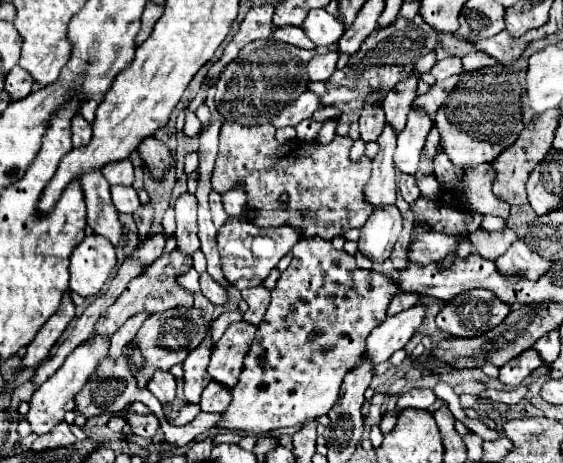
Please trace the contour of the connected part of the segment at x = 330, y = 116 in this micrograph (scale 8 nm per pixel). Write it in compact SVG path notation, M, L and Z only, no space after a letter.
M321 106L321 110L317 110L317 114L313 114L315 122L325 122L325 120L337 120L343 112L337 106Z

